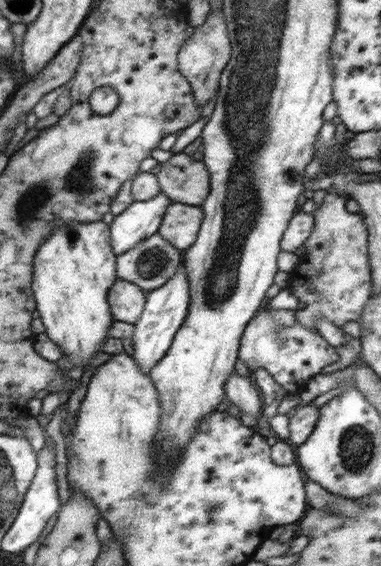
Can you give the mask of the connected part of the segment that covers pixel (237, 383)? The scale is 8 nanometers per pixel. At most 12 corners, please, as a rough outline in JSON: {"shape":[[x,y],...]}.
{"shape":[[234,370],[224,384],[227,401],[256,419],[261,394],[252,377]]}

